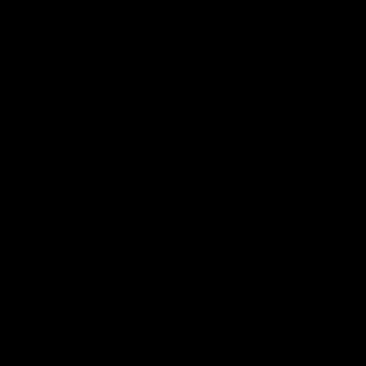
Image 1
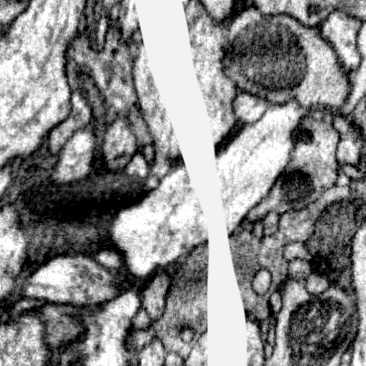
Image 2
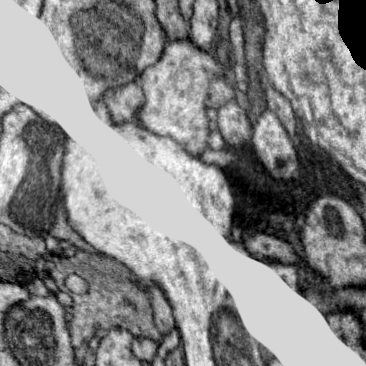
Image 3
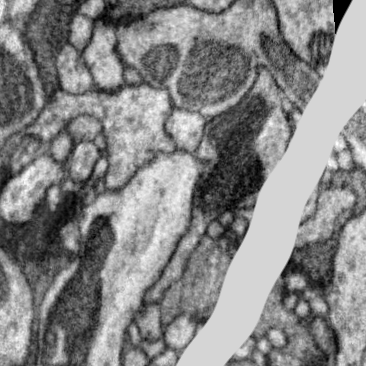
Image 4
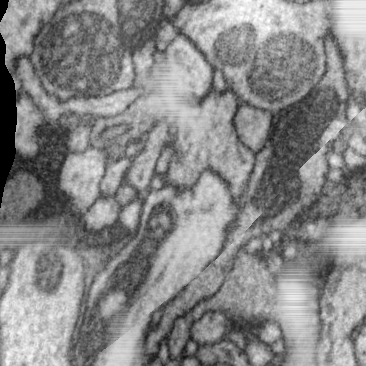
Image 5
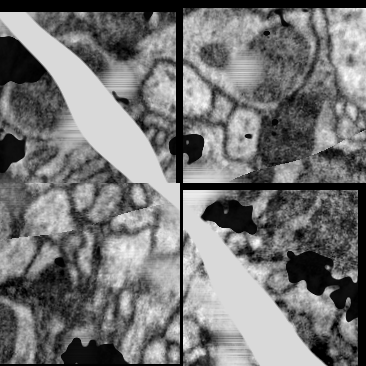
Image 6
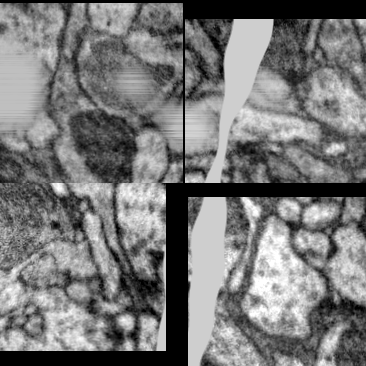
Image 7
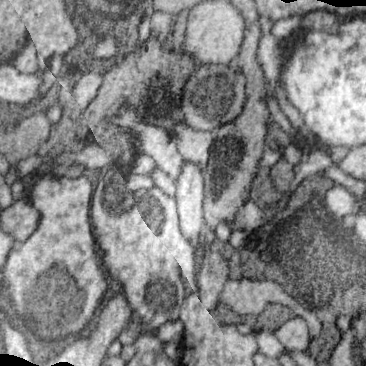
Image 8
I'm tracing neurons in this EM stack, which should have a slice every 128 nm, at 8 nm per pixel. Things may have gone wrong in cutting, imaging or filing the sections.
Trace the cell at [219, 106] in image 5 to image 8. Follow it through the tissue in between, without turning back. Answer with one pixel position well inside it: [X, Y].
[136, 232]

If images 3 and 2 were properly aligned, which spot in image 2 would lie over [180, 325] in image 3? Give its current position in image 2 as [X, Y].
[140, 326]

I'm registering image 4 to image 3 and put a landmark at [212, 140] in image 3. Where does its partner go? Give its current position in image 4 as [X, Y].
[113, 165]

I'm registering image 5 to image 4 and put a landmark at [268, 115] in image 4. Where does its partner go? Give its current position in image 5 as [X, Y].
[343, 116]

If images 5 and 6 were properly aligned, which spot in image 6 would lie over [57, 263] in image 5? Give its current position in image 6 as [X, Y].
[7, 304]

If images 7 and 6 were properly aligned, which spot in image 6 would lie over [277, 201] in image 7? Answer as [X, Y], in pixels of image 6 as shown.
[109, 185]

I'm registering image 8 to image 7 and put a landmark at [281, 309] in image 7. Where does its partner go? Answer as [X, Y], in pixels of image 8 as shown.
[64, 277]

